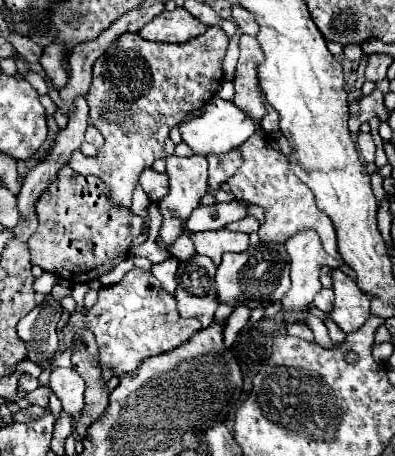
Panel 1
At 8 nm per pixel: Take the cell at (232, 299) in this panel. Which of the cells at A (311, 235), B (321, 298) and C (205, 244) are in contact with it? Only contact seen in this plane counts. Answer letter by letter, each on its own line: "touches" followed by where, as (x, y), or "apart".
A: touches (288, 270)
B: apart
C: touches (231, 252)

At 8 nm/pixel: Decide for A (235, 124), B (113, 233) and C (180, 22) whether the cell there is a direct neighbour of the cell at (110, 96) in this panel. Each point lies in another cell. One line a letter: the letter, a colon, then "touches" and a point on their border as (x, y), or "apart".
A: touches (209, 100)
B: touches (102, 182)
C: touches (170, 42)

